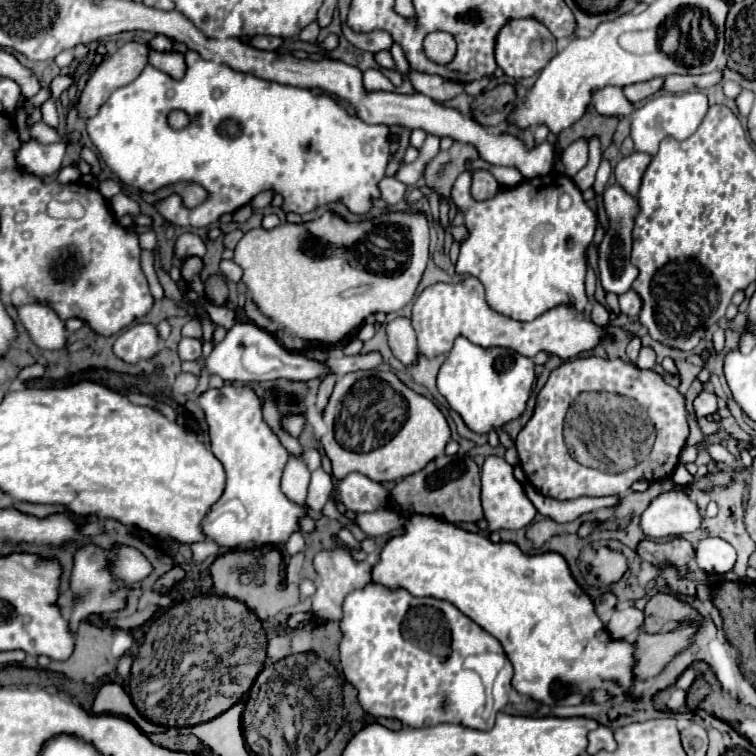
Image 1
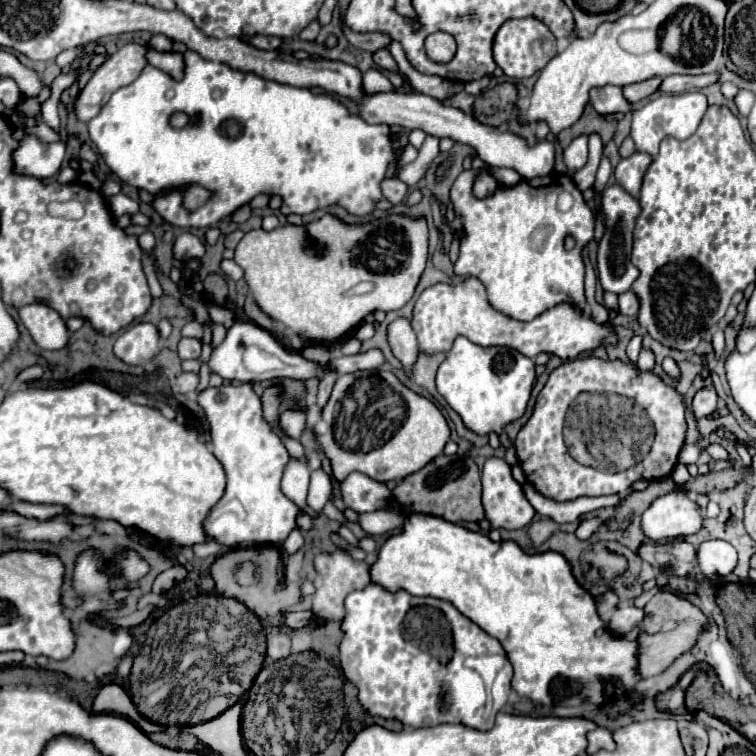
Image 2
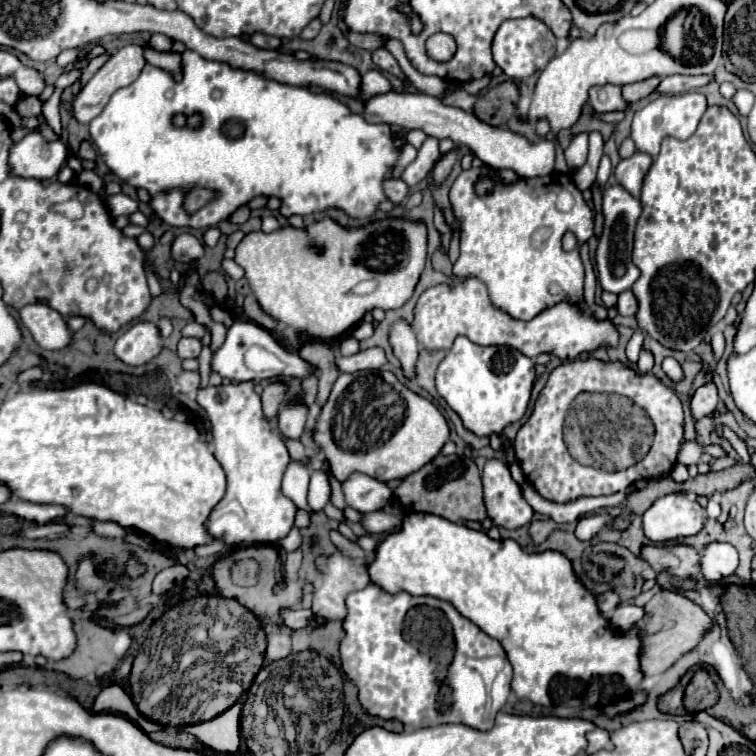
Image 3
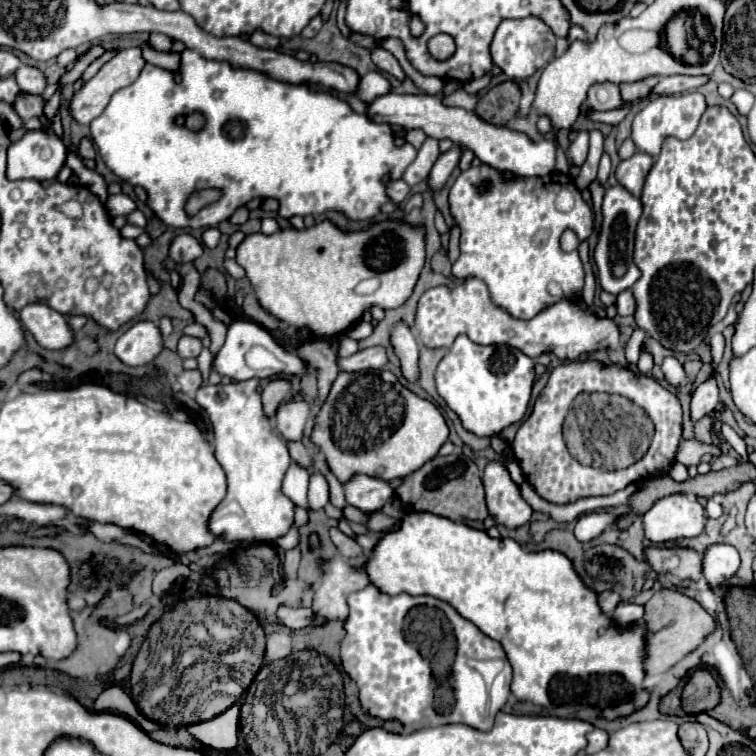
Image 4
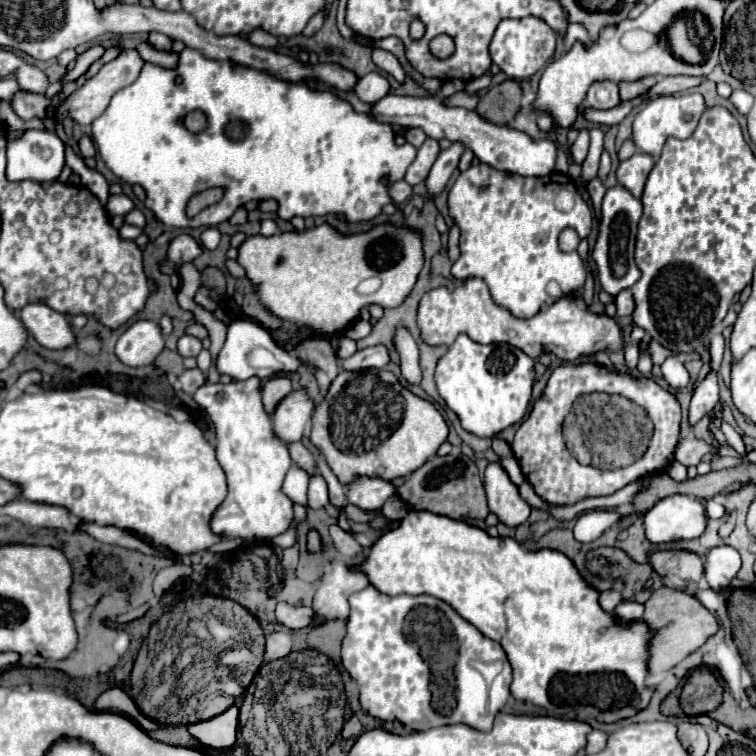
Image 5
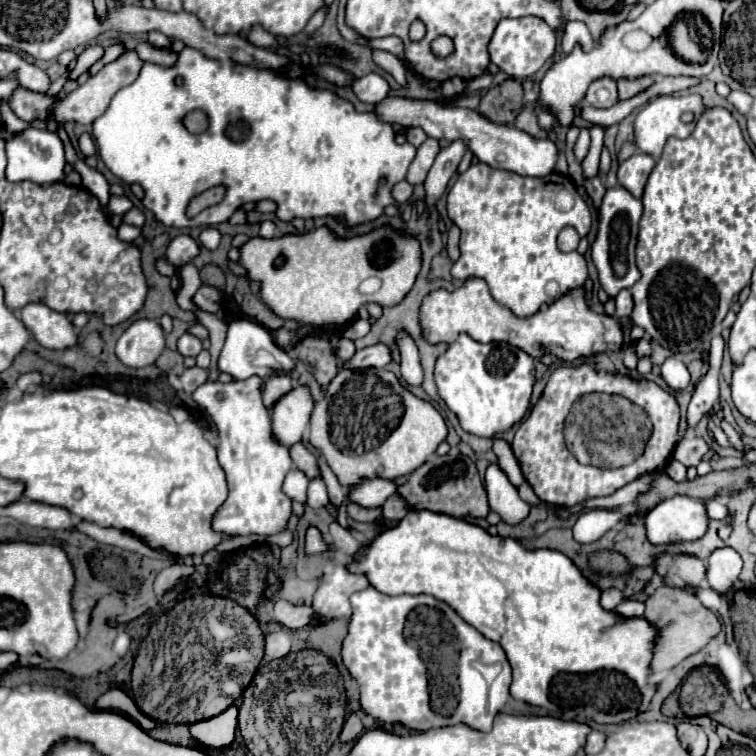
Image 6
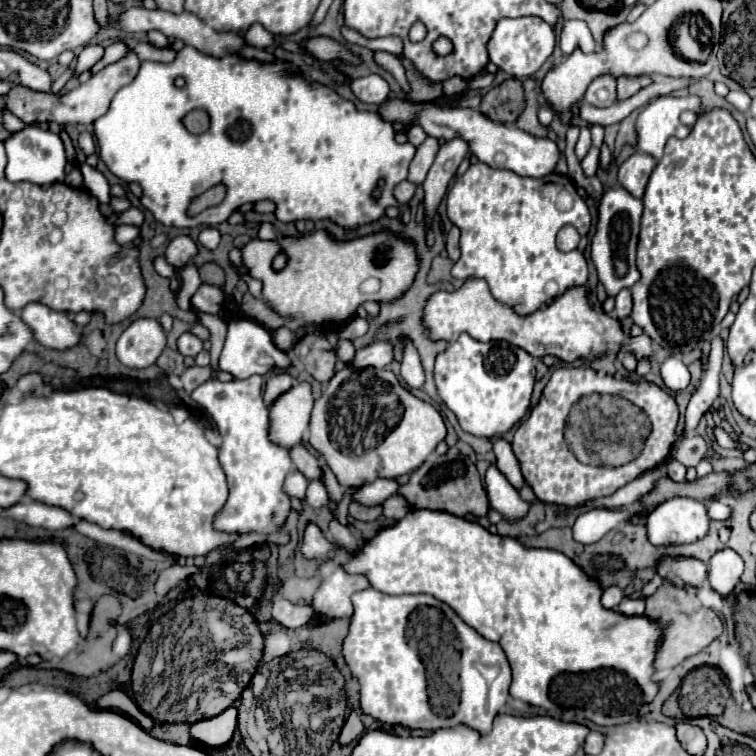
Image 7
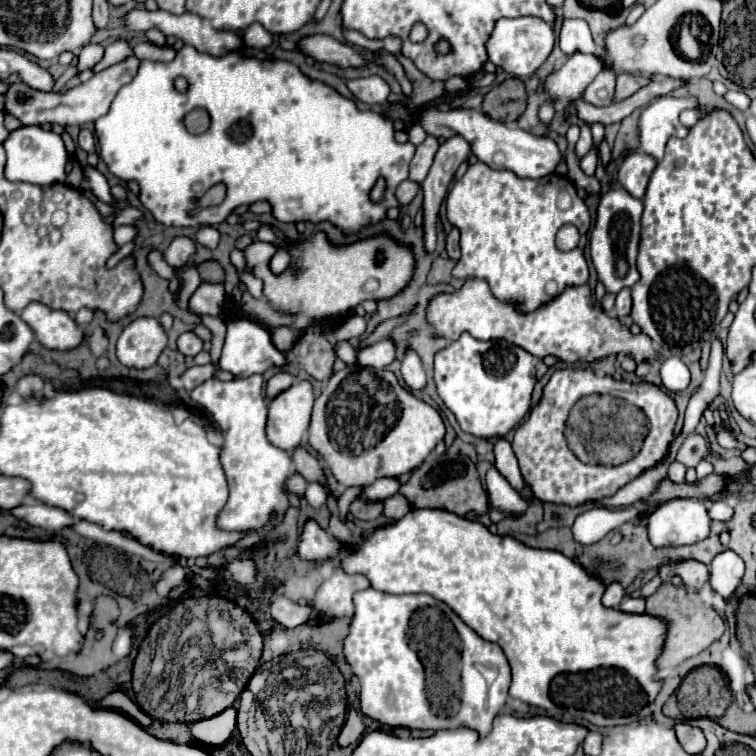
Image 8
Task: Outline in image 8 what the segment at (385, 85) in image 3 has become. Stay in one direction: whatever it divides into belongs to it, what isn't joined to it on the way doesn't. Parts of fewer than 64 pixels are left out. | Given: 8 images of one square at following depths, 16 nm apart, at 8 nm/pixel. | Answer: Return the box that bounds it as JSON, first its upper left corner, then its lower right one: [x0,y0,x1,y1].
[346,76,390,104]

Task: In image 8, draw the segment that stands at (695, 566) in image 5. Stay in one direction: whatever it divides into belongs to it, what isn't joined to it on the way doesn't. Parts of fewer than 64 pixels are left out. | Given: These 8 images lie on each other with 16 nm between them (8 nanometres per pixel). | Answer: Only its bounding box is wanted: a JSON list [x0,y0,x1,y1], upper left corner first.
[662,560,710,590]

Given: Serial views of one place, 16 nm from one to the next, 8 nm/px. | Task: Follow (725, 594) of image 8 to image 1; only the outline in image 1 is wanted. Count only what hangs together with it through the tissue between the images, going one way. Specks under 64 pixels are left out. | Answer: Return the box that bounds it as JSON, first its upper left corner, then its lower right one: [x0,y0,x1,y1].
[696,538,736,580]

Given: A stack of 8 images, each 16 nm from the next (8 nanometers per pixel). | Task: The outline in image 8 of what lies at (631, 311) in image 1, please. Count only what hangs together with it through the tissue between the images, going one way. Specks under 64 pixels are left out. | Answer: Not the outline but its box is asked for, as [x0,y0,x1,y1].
[614,288,632,318]

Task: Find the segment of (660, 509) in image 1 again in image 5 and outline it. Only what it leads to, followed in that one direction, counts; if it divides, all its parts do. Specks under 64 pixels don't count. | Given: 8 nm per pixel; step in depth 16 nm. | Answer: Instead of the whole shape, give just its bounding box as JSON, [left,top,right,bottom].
[644,496,708,544]

